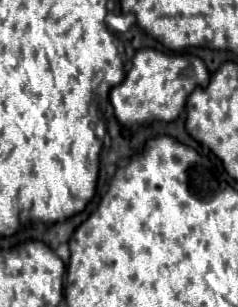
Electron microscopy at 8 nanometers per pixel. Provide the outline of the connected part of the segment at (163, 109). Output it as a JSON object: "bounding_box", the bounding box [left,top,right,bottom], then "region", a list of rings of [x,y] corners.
{"bounding_box":[109,48,209,126],"region":[[[143,48],[133,56],[133,66],[125,80],[111,88],[109,102],[113,104],[117,120],[127,126],[149,118],[171,122],[185,108],[185,98],[193,88],[205,86],[205,82],[209,82],[209,72],[201,58],[193,54],[165,54],[155,48]]]}

